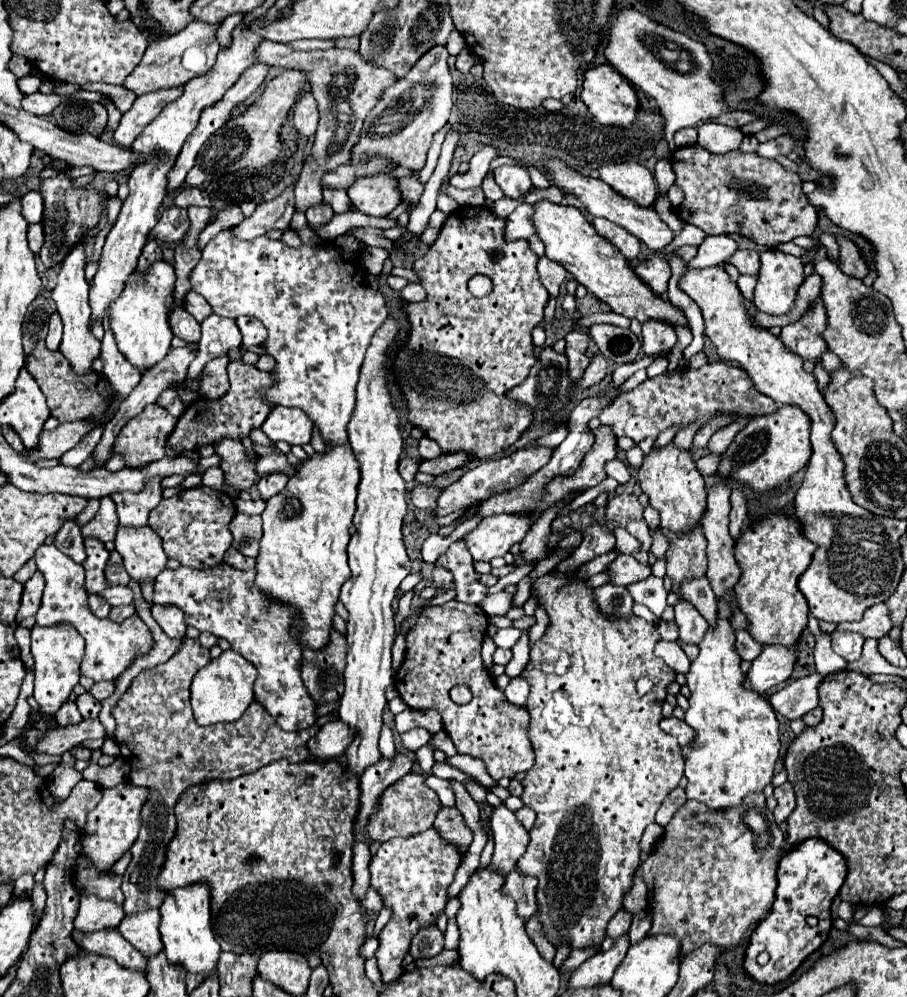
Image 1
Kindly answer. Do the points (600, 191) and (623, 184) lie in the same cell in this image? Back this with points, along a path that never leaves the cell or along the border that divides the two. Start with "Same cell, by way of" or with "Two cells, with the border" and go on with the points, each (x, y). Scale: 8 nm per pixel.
Two cells, with the border (600, 179), (609, 184), (618, 194), (635, 200), (641, 207), (653, 207)

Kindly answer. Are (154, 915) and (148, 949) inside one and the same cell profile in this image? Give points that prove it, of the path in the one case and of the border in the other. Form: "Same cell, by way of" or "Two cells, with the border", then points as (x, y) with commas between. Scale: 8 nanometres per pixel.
Same cell, by way of (150, 949)

